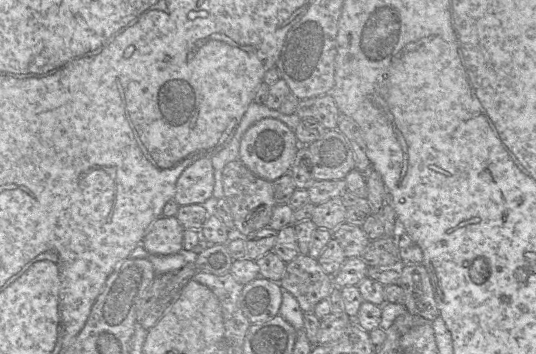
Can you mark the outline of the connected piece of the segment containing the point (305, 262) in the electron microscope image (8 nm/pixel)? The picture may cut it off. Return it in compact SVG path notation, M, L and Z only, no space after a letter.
M299 254L286 264L279 284L295 297L304 313L313 312L318 302L329 298L335 287L333 276L323 270L317 259Z

